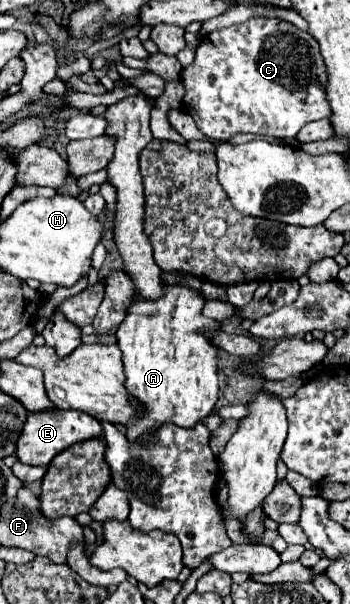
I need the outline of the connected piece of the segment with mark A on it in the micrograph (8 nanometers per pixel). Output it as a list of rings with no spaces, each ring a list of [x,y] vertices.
[[[164,285],[164,297],[158,301],[142,301],[134,295],[134,303],[116,333],[118,347],[122,349],[126,391],[140,405],[134,421],[126,425],[130,443],[148,443],[142,437],[152,437],[164,423],[192,429],[212,413],[218,401],[218,349],[196,331],[216,329],[220,321],[204,317],[202,305],[202,293],[188,287]]]

